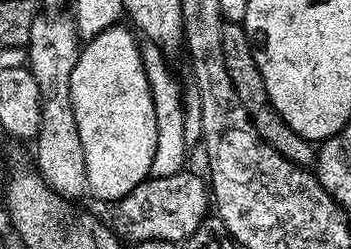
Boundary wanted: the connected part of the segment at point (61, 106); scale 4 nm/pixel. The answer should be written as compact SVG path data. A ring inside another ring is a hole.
M49 16L44 20L38 20L31 26L31 36L27 43L27 65L29 71L35 76L35 84L39 84L39 92L41 93L41 127L37 133L35 139L35 145L37 145L37 163L35 163L35 169L37 173L43 176L43 180L58 196L61 198L68 198L70 200L78 200L77 198L86 197L89 185L87 184L87 164L83 160L83 144L79 141L79 128L75 124L75 112L71 108L71 68L75 68L77 63L77 56L79 53L79 41L77 42L77 34L79 38L79 26L72 22L69 18L53 18L57 16Z

